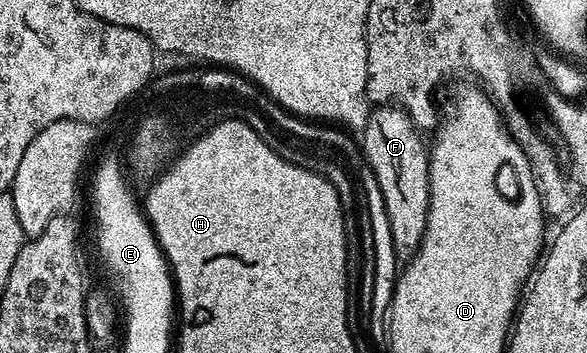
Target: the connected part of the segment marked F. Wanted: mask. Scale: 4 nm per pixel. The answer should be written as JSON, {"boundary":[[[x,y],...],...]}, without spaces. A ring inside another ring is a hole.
{"boundary":[[[377,105],[370,110],[361,135],[361,147],[365,150],[364,162],[375,173],[379,189],[383,193],[383,206],[387,209],[387,221],[391,221],[391,241],[395,245],[398,260],[408,261],[417,254],[423,241],[429,208],[429,153],[422,132],[413,124],[413,116],[396,105]]]}

